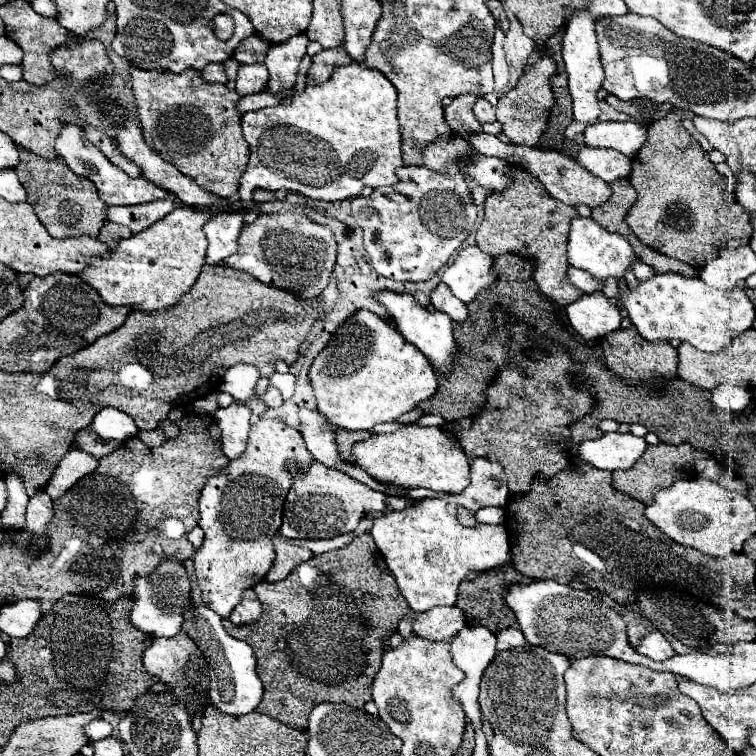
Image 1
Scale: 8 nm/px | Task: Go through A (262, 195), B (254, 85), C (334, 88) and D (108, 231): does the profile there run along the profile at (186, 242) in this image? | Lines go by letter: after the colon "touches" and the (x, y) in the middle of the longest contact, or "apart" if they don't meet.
A: apart
B: apart
C: touches (205, 237)
D: touches (120, 240)

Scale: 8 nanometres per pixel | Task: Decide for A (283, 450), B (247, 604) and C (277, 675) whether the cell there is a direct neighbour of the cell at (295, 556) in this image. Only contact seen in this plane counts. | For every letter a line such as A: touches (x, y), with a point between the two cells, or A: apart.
A: touches (274, 555)
B: apart
C: touches (289, 573)

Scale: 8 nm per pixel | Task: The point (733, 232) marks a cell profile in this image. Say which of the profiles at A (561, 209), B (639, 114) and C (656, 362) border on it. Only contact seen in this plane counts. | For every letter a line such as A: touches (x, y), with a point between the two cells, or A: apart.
A: apart
B: touches (661, 117)
C: apart

